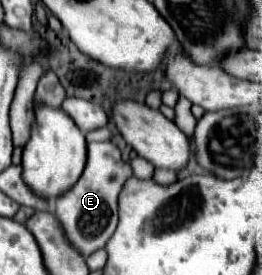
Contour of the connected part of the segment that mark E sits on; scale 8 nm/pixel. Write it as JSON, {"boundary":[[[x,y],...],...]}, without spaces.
{"boundary":[[[90,142],[88,144],[88,160],[84,166],[82,176],[78,182],[54,200],[54,212],[60,220],[68,240],[84,254],[90,256],[92,252],[106,246],[108,238],[116,230],[118,222],[118,194],[128,178],[134,172],[128,162],[122,160],[120,148],[114,142]]]}

